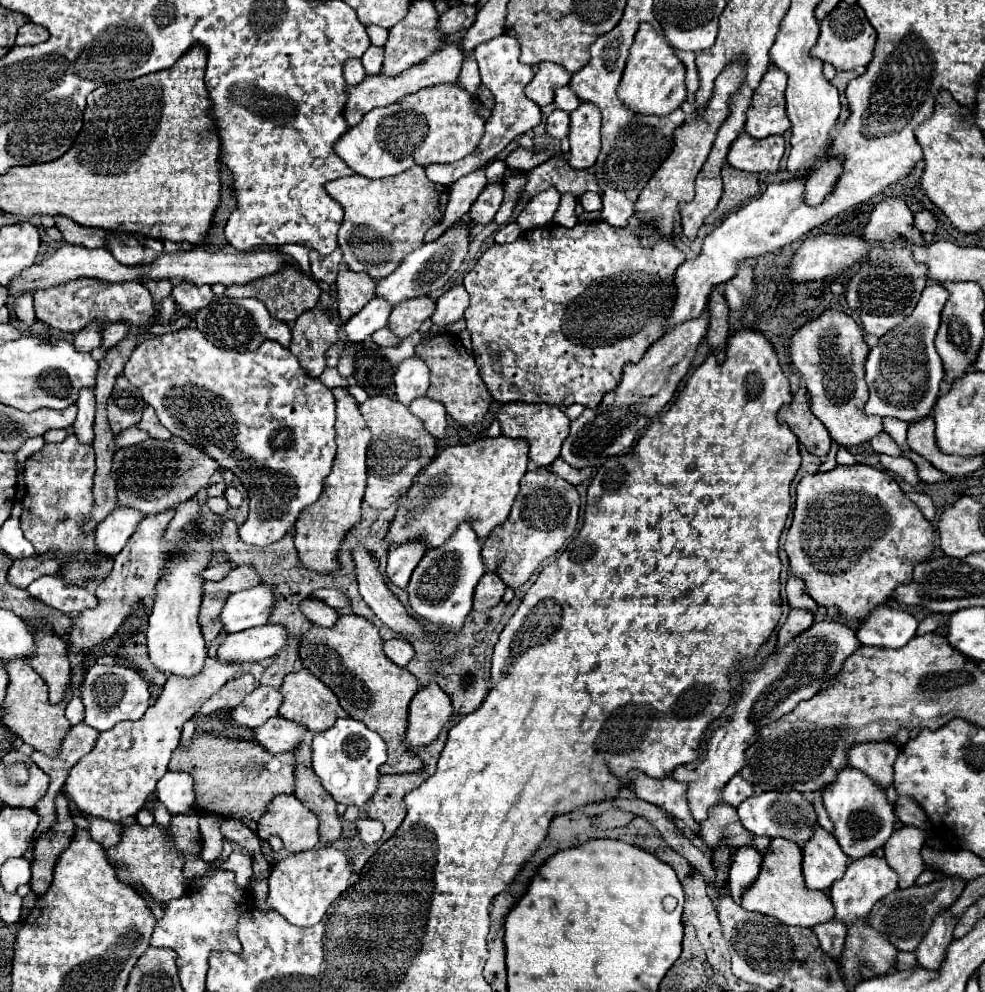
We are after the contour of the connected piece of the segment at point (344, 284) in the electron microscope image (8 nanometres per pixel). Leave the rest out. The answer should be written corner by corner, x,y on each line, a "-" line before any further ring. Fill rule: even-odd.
340,271
338,275
338,295
340,295
340,321
348,321
352,313
358,313
374,297
376,281
368,273

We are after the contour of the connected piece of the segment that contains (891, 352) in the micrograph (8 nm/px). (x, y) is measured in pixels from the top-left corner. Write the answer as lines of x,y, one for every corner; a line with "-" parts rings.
926,285
916,311
912,311
898,327
884,333
878,345
870,349
866,359
866,383
870,389
870,399
864,407
866,415
896,417
910,423
930,415
940,395
940,383
944,377
942,361
934,347
934,337
946,299
948,291
942,285

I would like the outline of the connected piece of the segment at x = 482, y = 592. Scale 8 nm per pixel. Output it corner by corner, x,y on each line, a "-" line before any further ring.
484,573
474,591
474,609
486,611
486,609
498,605
502,601
504,591
506,591
504,581
494,577
494,573

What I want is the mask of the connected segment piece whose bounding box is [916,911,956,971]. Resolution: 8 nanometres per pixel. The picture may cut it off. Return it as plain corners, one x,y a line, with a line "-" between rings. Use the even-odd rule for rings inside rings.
948,911
938,913
938,917
932,921
928,933
924,935
922,943
918,945
916,957
918,957
918,965
930,971
938,971
944,957
946,957
946,949
952,943
952,931
954,931
956,921
952,921
952,917
948,917

